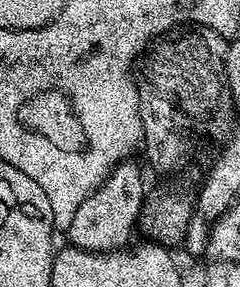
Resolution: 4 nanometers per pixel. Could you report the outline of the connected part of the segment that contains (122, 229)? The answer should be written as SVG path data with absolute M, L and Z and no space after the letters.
M123 160L109 173L104 182L92 196L84 199L80 207L76 207L76 216L64 230L69 244L75 249L83 249L89 253L113 253L125 249L131 244L130 236L134 233L134 224L139 224L142 215L144 198L148 189L142 186L142 169L133 165L133 160Z

